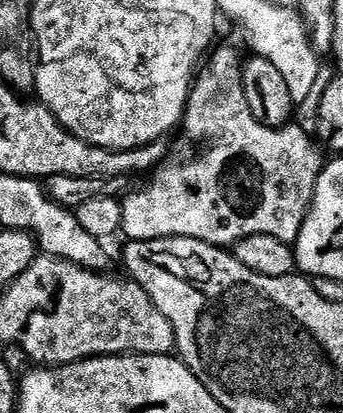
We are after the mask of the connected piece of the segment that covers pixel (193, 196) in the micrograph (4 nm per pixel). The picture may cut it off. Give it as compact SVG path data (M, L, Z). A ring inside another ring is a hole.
M220 46L209 55L210 63L208 58L195 77L186 101L186 112L180 123L181 129L186 129L188 137L206 142L207 150L191 162L178 162L175 166L167 165L165 168L155 169L152 174L154 179L147 186L142 186L139 190L131 189L121 199L124 212L122 234L129 241L195 238L223 248L233 248L248 236L261 234L276 236L276 240L291 244L298 241L300 228L310 210L310 203L314 201L324 157L318 152L315 139L311 135L309 137L297 124L273 130L256 121L248 108L248 96L244 96L243 55L238 55L234 46Z

